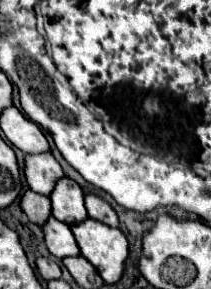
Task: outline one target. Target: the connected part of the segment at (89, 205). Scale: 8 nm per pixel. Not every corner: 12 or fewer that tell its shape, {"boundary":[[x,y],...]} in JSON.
{"boundary":[[85,194],[91,218],[119,226],[115,210],[103,198]]}

